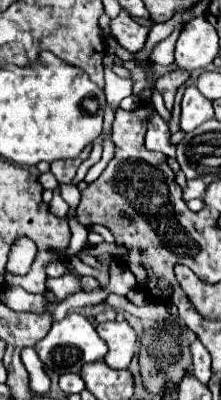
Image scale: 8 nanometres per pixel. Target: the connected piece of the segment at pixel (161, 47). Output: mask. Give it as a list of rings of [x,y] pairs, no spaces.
[[[183,26],[175,28],[175,30],[169,34],[169,38],[161,40],[159,44],[155,44],[153,52],[149,54],[149,60],[151,60],[151,62],[155,62],[155,64],[159,64],[159,66],[171,66],[171,64],[173,64],[173,60],[175,60],[175,58],[173,58],[175,38],[179,38],[181,30],[183,30]]]

